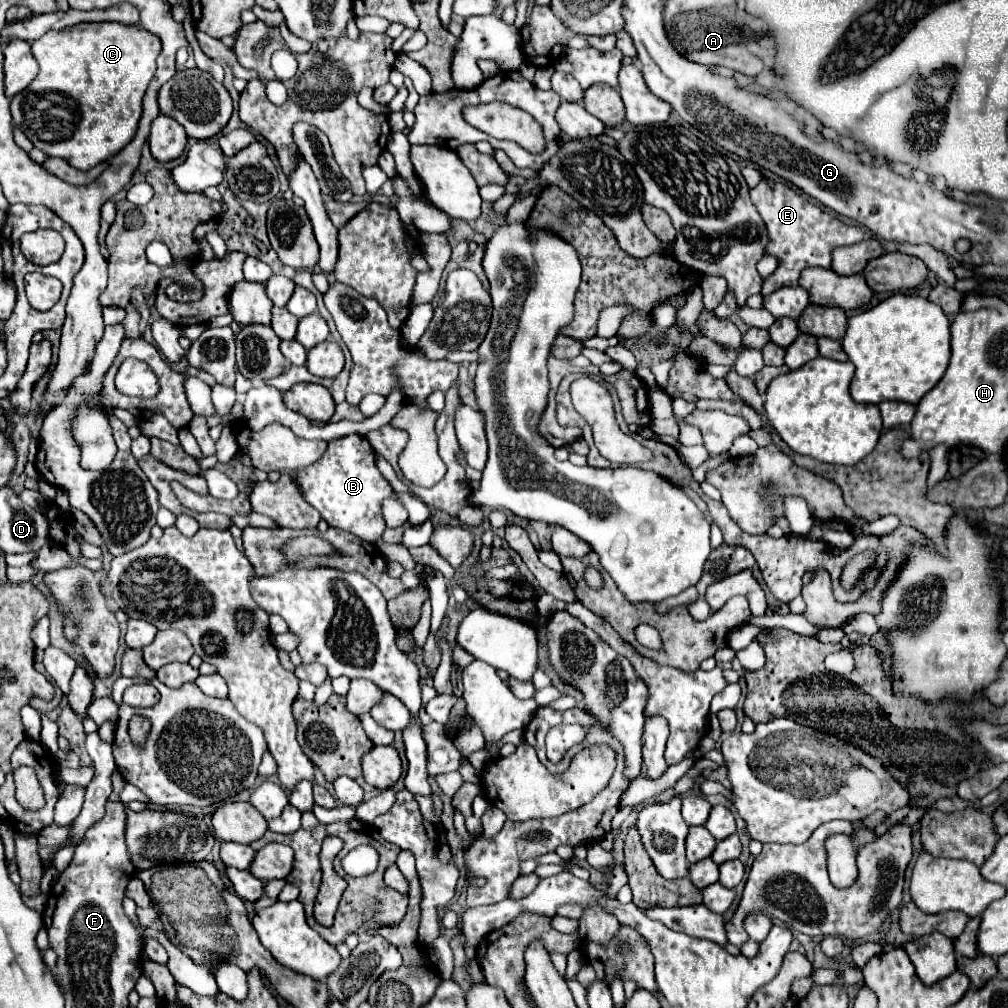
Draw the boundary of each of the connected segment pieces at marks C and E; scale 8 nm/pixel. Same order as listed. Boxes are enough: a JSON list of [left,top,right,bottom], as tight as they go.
[[10,22,162,170],[750,180,864,296]]

